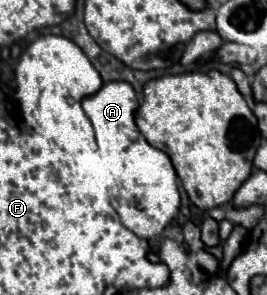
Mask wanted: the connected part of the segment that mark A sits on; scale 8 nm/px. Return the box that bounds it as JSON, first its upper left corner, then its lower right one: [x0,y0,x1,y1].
[82,82,180,240]

